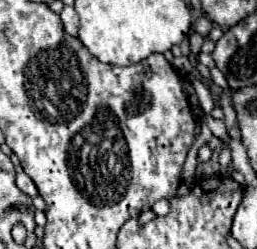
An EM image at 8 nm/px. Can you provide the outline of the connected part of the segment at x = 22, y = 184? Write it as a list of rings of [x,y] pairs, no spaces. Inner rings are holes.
[[[21,172],[21,174],[17,174],[17,186],[25,192],[25,194],[29,194],[31,198],[35,198],[39,192],[37,192],[37,186],[33,184],[33,180],[25,174],[25,172]]]

